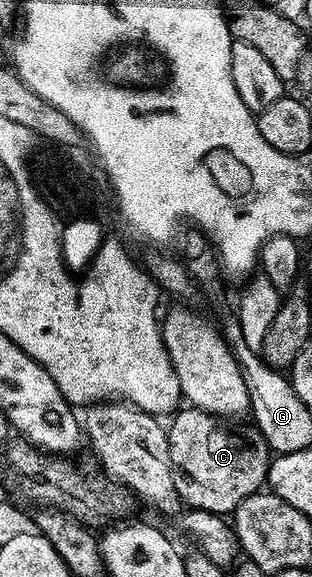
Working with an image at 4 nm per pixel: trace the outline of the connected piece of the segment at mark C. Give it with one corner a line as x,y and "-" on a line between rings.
193,409
193,421
177,421
171,425
169,433
169,450
173,464
173,478
178,498
191,509
206,509
218,515
232,514
233,510
253,493
258,492
266,484
271,450
256,427
249,429
228,429
226,422
220,417
212,417
201,409

